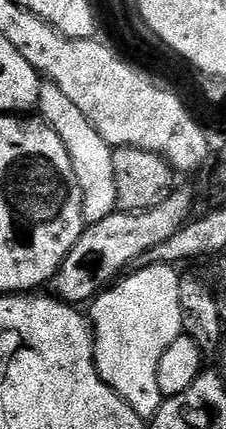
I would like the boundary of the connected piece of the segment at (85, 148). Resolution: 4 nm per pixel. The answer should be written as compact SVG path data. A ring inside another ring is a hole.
M44 81L39 87L39 104L37 114L42 121L61 136L61 144L65 144L65 152L69 152L69 160L73 160L73 170L77 172L77 182L81 184L81 196L84 200L91 198L107 198L114 200L117 196L117 176L113 176L113 148L89 124L85 112L69 101L69 96L57 88L57 84Z

